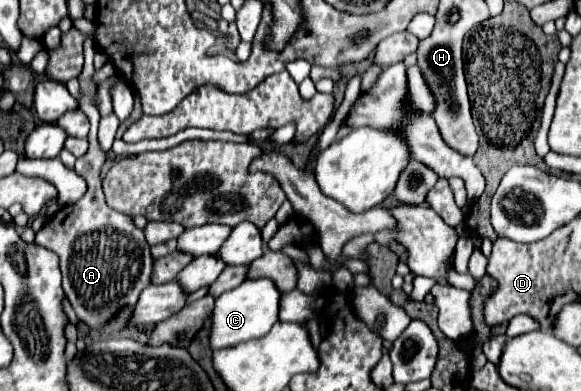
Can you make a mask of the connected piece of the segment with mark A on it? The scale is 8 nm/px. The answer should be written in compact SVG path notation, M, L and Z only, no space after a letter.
M86 39L86 45L84 45L86 63L78 77L82 81L84 93L88 93L86 97L88 101L84 101L82 107L86 107L86 115L90 119L90 135L88 135L90 149L84 157L80 157L80 161L76 161L76 173L86 181L88 191L74 205L62 207L36 233L34 243L60 255L62 285L72 309L76 311L78 319L84 321L88 327L100 329L110 319L114 319L122 307L136 305L142 289L150 285L154 259L150 255L150 245L146 243L144 231L134 225L132 217L110 209L102 193L100 169L106 163L106 151L98 143L100 113L90 105L90 93L94 93L94 83L92 83L94 51L96 51L96 45L90 39Z

